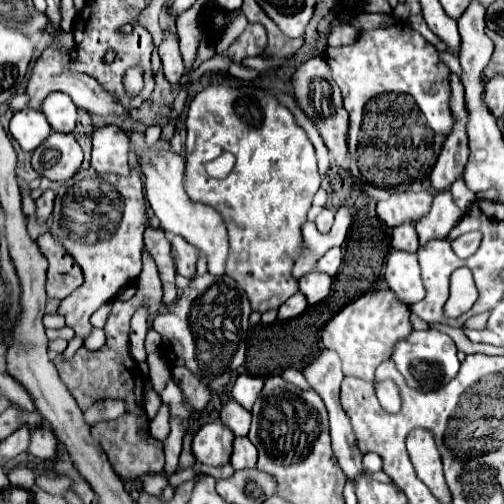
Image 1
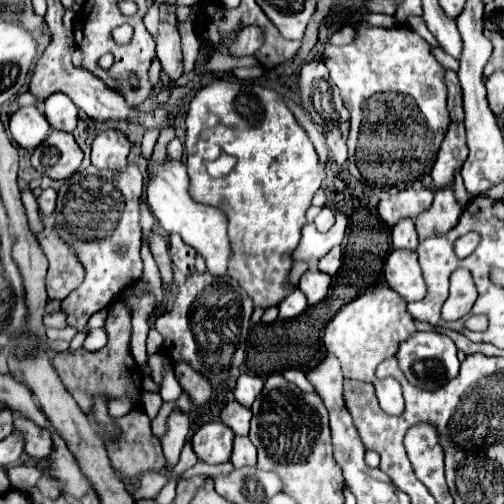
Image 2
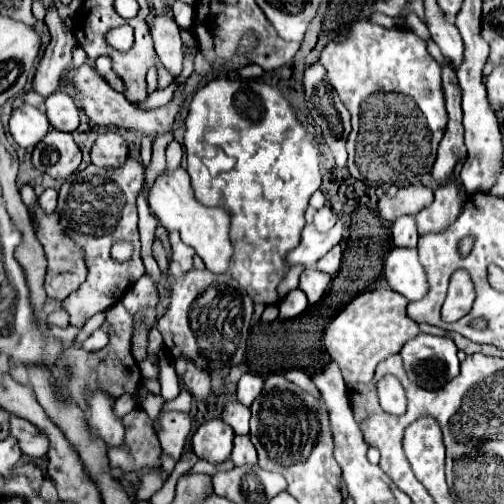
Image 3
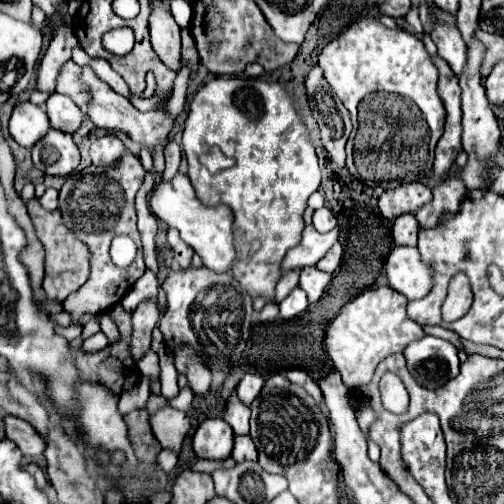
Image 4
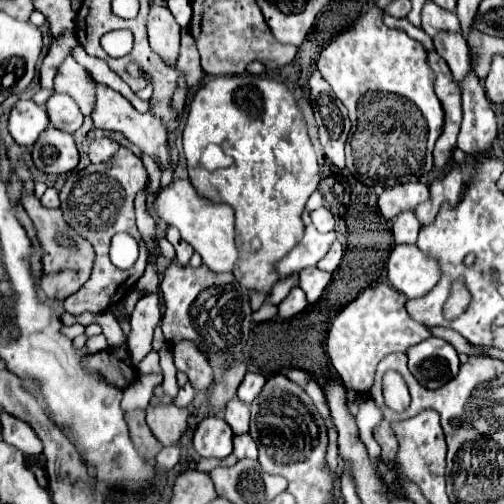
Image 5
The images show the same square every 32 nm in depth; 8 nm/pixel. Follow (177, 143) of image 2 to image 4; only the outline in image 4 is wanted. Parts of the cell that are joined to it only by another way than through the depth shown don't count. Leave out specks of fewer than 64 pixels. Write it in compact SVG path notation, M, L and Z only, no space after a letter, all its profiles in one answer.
M171 141L165 148L166 167L162 174L164 181L170 181L177 173L181 162L181 149L175 141Z

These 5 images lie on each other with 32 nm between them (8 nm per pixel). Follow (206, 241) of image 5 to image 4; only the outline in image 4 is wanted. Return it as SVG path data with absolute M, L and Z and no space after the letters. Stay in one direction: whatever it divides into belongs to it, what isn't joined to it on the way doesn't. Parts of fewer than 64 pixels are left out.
M176 174L170 182L160 182L150 198L152 212L168 226L180 232L180 238L200 254L206 268L212 272L228 272L236 260L234 248L234 214L228 206L206 206L198 200L188 176Z

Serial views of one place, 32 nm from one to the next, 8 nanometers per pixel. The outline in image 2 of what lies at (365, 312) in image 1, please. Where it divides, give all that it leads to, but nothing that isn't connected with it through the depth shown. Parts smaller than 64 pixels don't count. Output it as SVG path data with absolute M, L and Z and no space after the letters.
M378 288L368 290L350 304L346 304L328 322L324 330L324 346L340 360L344 378L372 382L376 366L382 360L394 356L398 344L402 344L404 340L408 340L408 336L416 332L416 324L406 310L406 300L392 288Z

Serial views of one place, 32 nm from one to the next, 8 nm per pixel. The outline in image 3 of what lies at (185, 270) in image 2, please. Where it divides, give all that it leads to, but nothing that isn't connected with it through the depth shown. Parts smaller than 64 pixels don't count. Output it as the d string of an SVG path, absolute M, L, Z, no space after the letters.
M170 232L168 238L170 238L170 246L172 246L172 260L178 262L178 266L180 266L182 272L188 272L188 270L192 268L192 258L194 258L194 254L196 254L194 248L186 246L186 244L180 240L178 232Z

